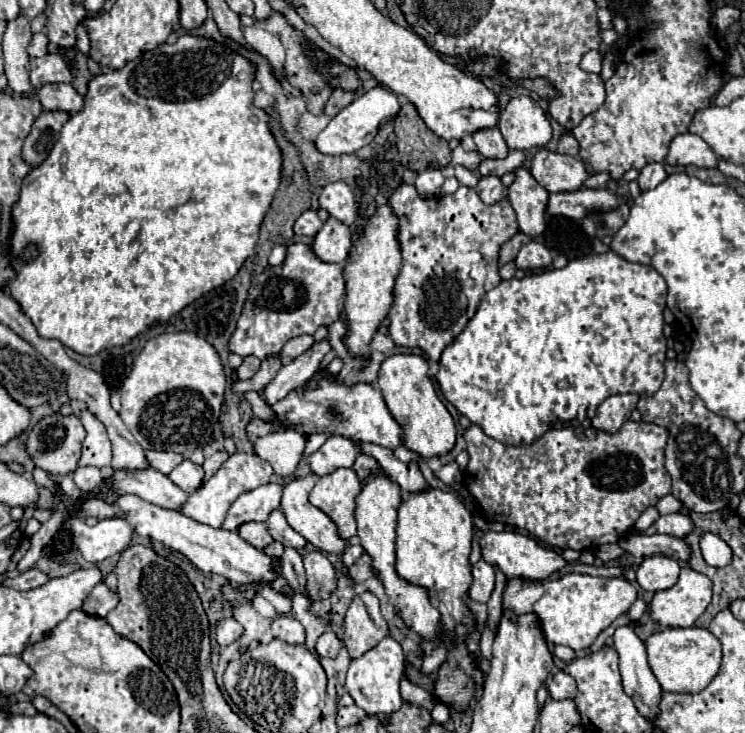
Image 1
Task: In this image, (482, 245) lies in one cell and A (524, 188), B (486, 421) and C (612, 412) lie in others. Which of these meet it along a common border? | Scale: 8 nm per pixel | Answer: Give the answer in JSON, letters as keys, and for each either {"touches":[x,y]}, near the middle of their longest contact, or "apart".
{"A":{"touches":[513,210]},"B":{"touches":[469,319]},"C":"apart"}

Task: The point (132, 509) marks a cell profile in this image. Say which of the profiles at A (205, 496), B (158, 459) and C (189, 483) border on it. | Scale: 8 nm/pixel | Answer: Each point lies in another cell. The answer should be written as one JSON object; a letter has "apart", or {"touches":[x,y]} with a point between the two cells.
{"A":{"touches":[199,521]},"B":"apart","C":"apart"}

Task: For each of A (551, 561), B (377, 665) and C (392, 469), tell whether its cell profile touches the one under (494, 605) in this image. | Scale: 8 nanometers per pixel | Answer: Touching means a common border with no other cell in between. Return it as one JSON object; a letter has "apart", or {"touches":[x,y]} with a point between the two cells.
{"A":{"touches":[501,570]},"B":"apart","C":"apart"}

